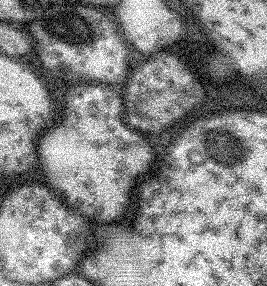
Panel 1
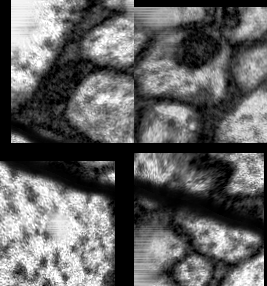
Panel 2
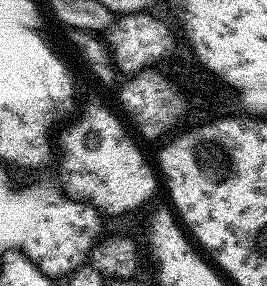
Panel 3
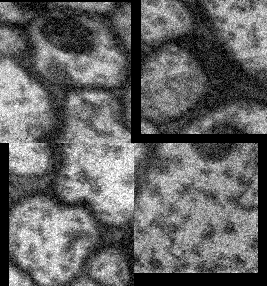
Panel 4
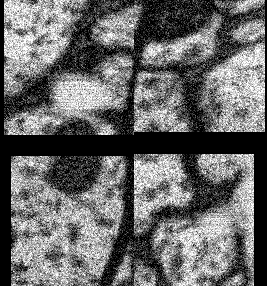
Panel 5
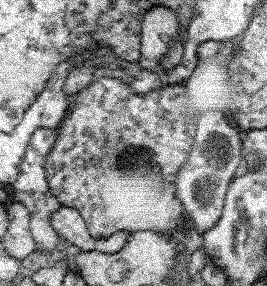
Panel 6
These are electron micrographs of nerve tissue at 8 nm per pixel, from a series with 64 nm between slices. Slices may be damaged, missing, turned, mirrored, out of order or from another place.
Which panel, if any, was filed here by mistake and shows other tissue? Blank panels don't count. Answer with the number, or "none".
6

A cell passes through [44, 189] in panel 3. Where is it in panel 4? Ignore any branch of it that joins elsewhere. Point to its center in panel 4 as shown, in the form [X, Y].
[50, 241]

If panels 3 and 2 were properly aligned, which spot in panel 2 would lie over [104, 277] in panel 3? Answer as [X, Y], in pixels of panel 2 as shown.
[172, 272]

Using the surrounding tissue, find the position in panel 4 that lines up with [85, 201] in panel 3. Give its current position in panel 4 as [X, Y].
[83, 206]

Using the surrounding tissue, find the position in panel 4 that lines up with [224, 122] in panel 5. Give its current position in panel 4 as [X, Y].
[34, 143]

